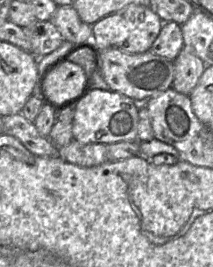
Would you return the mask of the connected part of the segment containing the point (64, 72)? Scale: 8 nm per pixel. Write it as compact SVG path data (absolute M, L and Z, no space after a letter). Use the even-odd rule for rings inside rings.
M61 62L44 73L41 87L49 102L61 105L79 94L83 82L84 74L79 65L73 62Z

